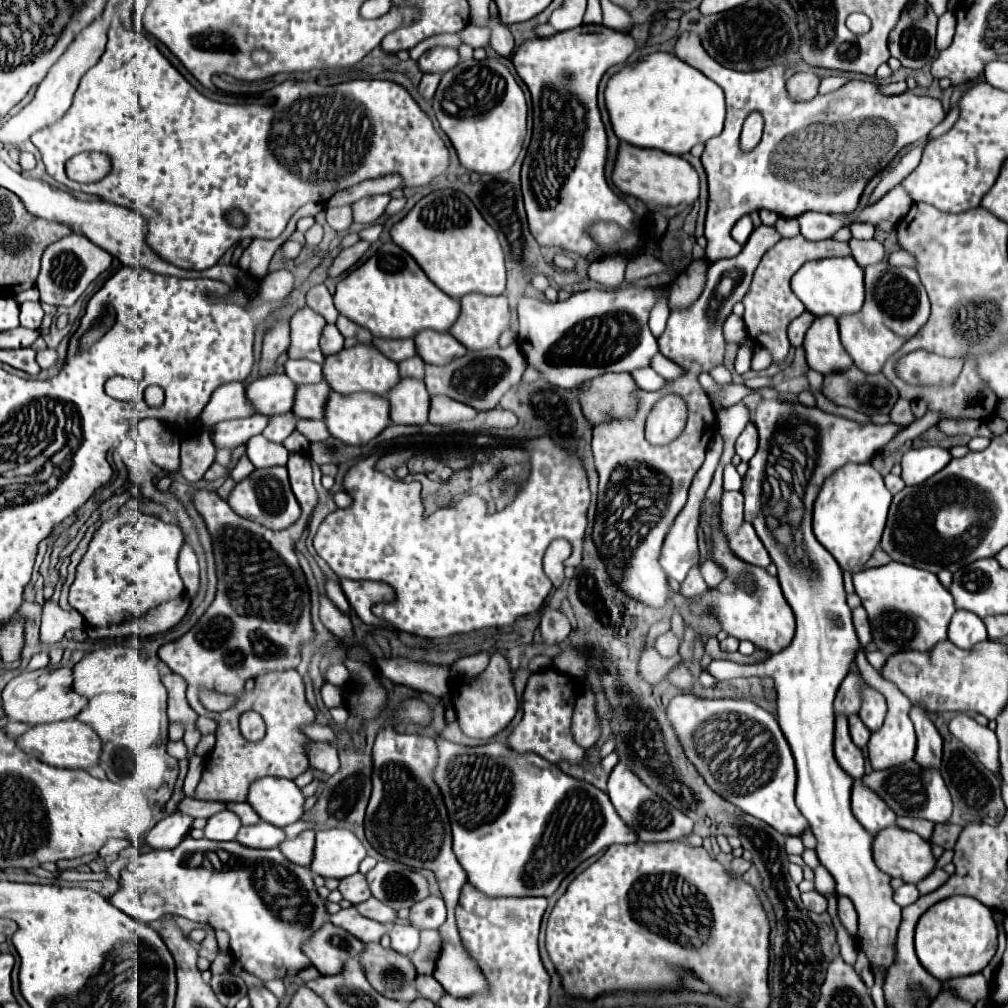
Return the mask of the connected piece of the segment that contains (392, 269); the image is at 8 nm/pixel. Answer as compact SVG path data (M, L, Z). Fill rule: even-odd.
M384 243L376 255L346 275L336 287L334 305L340 315L384 339L412 339L422 329L448 331L460 315L460 301L440 291L396 243Z

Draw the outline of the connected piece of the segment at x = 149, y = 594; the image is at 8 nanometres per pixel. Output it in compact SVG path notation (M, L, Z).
M136 504L127 505L124 515L116 515L100 525L86 555L76 567L68 599L92 627L120 625L184 595L184 583L176 569L178 551L182 547L182 529L164 523L154 515L144 515L133 506Z

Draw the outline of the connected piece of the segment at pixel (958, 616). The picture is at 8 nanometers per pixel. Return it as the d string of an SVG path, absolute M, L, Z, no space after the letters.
M956 611L948 627L948 639L960 649L972 649L976 643L986 641L988 637L980 617L968 611Z

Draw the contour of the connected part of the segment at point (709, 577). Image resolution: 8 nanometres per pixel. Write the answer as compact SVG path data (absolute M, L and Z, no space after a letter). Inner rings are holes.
M706 559L700 565L700 573L708 587L711 588L717 587L724 580L724 573L720 571L720 567L714 561L710 561L710 559Z

